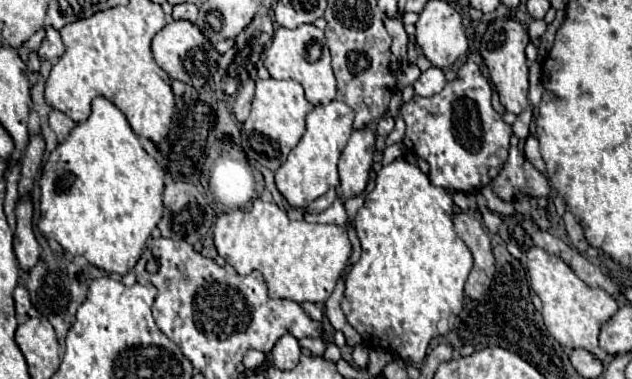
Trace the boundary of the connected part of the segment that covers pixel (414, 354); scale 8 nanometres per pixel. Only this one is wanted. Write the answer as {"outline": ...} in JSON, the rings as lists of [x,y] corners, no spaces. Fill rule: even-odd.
{"outline":[[[393,160],[377,172],[375,188],[365,196],[365,204],[355,216],[355,228],[361,242],[361,258],[347,274],[341,310],[367,346],[385,348],[401,358],[421,362],[429,342],[439,336],[437,322],[454,316],[451,330],[463,310],[463,286],[473,268],[473,256],[453,228],[453,198],[443,188],[433,186],[415,164]]]}

